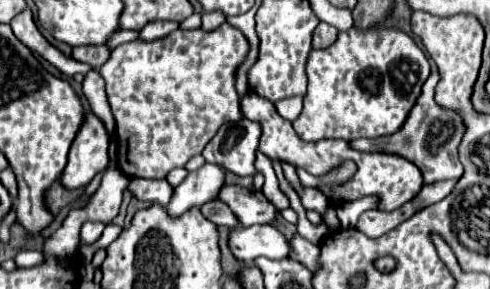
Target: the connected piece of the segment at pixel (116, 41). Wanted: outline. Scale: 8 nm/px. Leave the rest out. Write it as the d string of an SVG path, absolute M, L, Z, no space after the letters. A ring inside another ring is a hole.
M119 29L119 31L115 31L115 33L111 35L111 39L109 39L109 43L105 43L105 47L111 51L113 47L119 47L121 43L127 43L127 41L137 39L137 35L139 35L139 33L135 33L135 31L125 31L125 29Z

